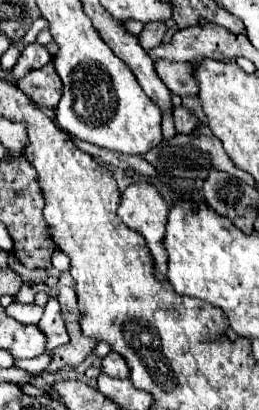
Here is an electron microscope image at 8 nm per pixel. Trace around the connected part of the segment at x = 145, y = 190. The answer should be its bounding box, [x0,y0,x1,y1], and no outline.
[119,182,169,284]

